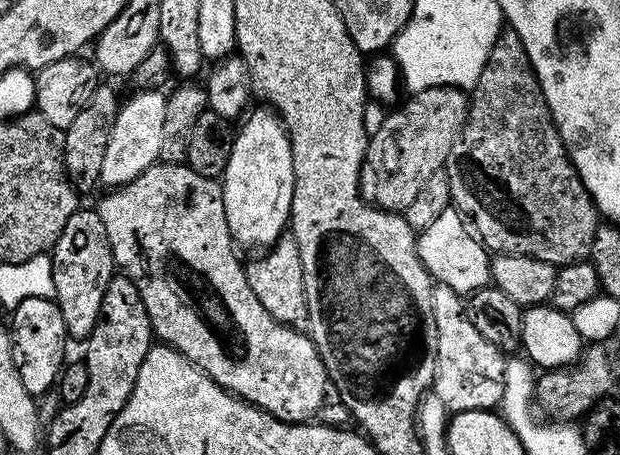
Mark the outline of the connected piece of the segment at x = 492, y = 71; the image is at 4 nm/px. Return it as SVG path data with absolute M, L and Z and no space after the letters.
M509 28L503 30L504 32L501 31L498 34L496 44L480 72L480 80L472 87L472 93L468 98L470 110L466 114L466 122L462 125L462 130L458 133L457 140L452 144L452 152L448 152L448 160L444 169L448 176L448 188L450 189L450 200L453 209L468 219L478 241L486 247L487 251L493 252L495 255L519 254L520 256L535 257L536 260L547 261L548 264L557 268L567 266L573 262L587 261L592 252L592 244L596 240L596 230L600 223L598 209L594 206L594 201L588 192L588 188L584 188L584 184L580 180L580 176L560 140L560 132L552 120L550 109L544 100L542 89L538 83L537 76L534 74L532 64L528 60L528 52L524 52L524 44L520 40L520 36L516 31Z

